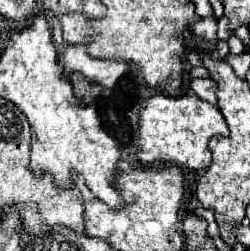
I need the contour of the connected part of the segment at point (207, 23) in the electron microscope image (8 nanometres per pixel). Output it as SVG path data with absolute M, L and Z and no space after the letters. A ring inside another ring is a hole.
M210 18L199 19L192 27L192 31L197 37L202 37L215 44L218 42L216 30L217 22Z

